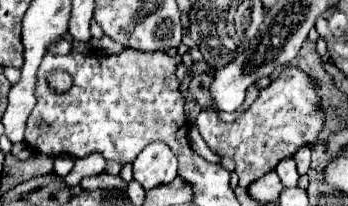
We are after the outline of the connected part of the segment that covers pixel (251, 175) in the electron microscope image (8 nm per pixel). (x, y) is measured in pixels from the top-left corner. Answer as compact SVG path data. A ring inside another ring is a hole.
M286 68L268 88L260 90L256 102L234 122L222 122L212 110L202 110L198 114L198 130L202 130L202 138L214 154L228 156L236 162L240 186L246 188L266 172L274 170L280 160L294 156L300 146L316 140L324 124L324 116L316 102L318 94L314 92L310 78L298 68Z

